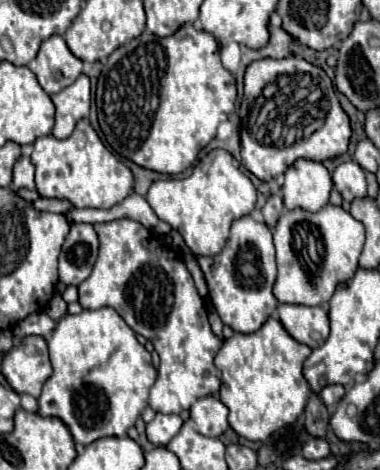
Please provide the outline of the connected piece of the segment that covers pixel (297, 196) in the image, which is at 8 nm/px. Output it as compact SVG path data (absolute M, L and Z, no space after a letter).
M300 158L286 170L286 180L282 184L284 206L288 210L304 208L308 212L318 212L328 204L332 186L332 176L322 162Z

